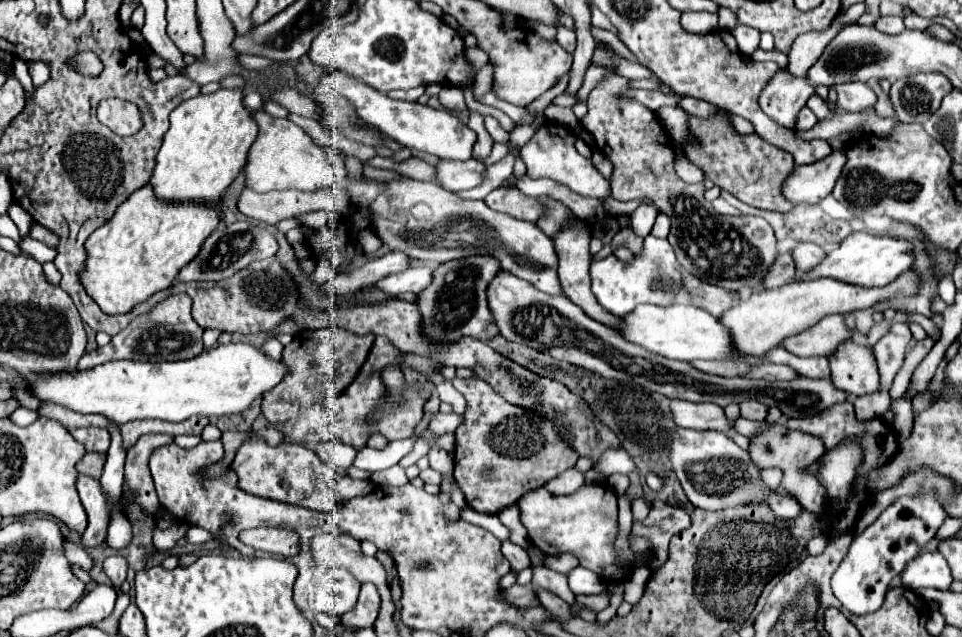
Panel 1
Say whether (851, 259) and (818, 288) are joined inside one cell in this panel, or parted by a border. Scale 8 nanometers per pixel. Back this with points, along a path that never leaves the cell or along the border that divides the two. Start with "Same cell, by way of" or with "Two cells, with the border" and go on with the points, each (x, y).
Two cells, with the border (796, 279), (812, 280), (819, 279), (820, 277), (829, 277), (865, 288), (885, 287), (896, 277), (902, 275), (902, 273), (911, 270)

